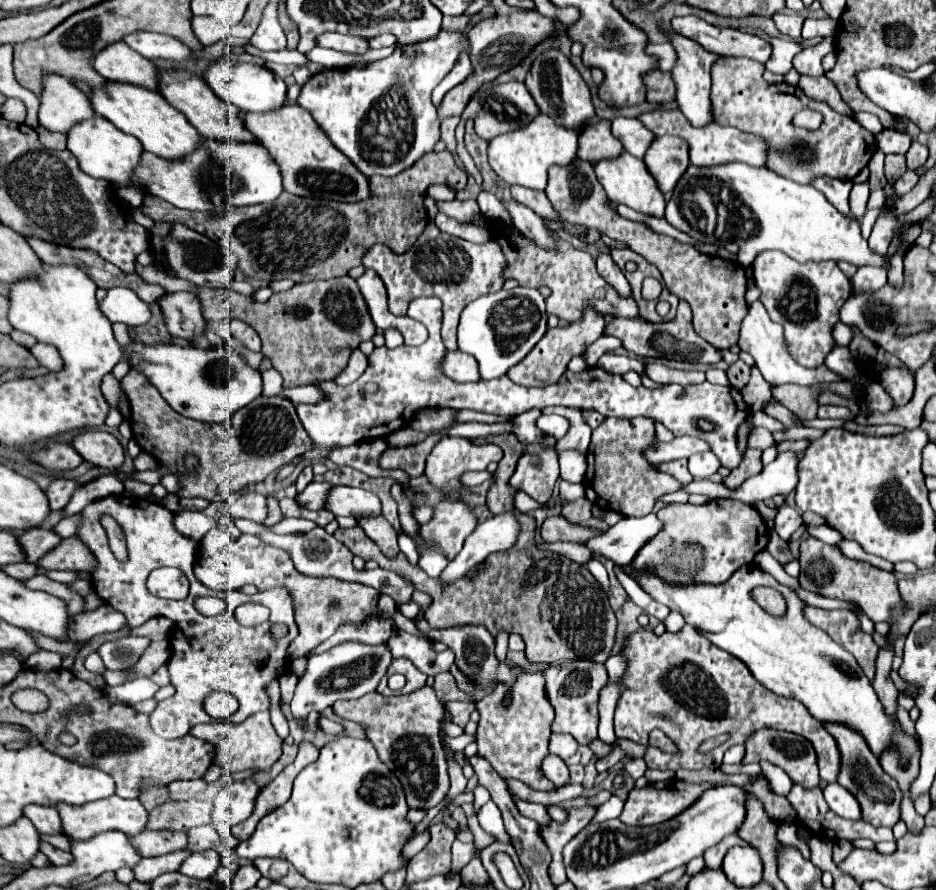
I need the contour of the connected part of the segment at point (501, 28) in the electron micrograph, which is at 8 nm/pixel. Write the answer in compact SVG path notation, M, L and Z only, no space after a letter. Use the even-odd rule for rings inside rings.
M529 10L529 12L511 12L507 16L489 16L481 22L477 22L469 32L469 42L471 42L471 62L475 68L475 74L471 74L463 84L455 86L453 90L449 90L445 94L445 98L441 100L441 104L437 106L437 118L439 124L449 118L449 116L461 116L461 112L465 110L465 104L469 102L469 96L473 96L471 92L485 84L495 80L501 72L513 68L515 64L519 64L529 52L531 48L541 42L547 34L553 32L553 20L541 16L537 10Z

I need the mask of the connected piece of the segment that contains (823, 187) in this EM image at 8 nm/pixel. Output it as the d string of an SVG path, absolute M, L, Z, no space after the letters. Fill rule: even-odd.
M817 178L813 182L813 186L817 190L821 190L825 194L825 198L845 216L853 218L851 210L849 210L849 192L853 188L851 180L829 180L829 178Z

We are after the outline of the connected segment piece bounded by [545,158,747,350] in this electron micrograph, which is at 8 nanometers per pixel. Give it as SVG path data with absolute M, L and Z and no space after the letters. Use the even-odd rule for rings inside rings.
M575 158L567 166L551 166L545 194L563 220L571 224L585 224L607 234L613 240L627 244L631 250L647 258L659 268L671 294L685 300L693 312L695 332L717 350L727 350L739 340L739 326L747 312L745 270L737 262L721 260L719 256L699 254L691 244L681 244L675 238L653 232L649 226L617 216L605 196L605 190L595 178L593 164Z

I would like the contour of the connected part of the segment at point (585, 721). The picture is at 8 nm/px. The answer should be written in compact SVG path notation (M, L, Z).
M577 660L577 662L565 662L559 666L547 666L539 668L541 676L545 678L545 694L549 704L555 710L555 722L553 732L555 734L571 734L577 744L589 746L593 740L597 740L597 700L601 688L607 684L607 670L603 664L591 662L591 660Z

